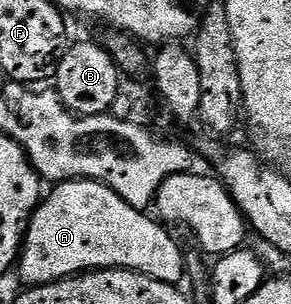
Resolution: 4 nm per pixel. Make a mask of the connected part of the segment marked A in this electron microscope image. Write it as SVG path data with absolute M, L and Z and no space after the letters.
M90 180L64 181L52 189L32 215L23 238L17 272L24 286L48 285L93 269L128 269L161 283L172 283L171 273L184 272L183 249L171 238L172 230L131 207L117 191Z

